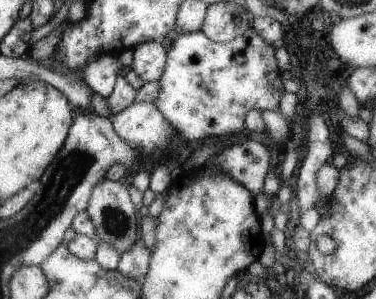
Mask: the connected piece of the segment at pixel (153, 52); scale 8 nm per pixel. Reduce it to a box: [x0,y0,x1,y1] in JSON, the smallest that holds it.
[131,41,167,83]

